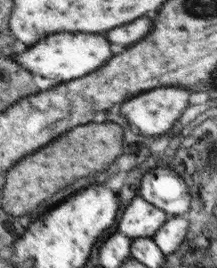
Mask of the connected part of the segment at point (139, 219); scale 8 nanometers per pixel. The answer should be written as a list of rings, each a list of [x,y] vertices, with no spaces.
[[[138,195],[125,208],[117,231],[131,239],[152,238],[169,217],[162,209]]]

